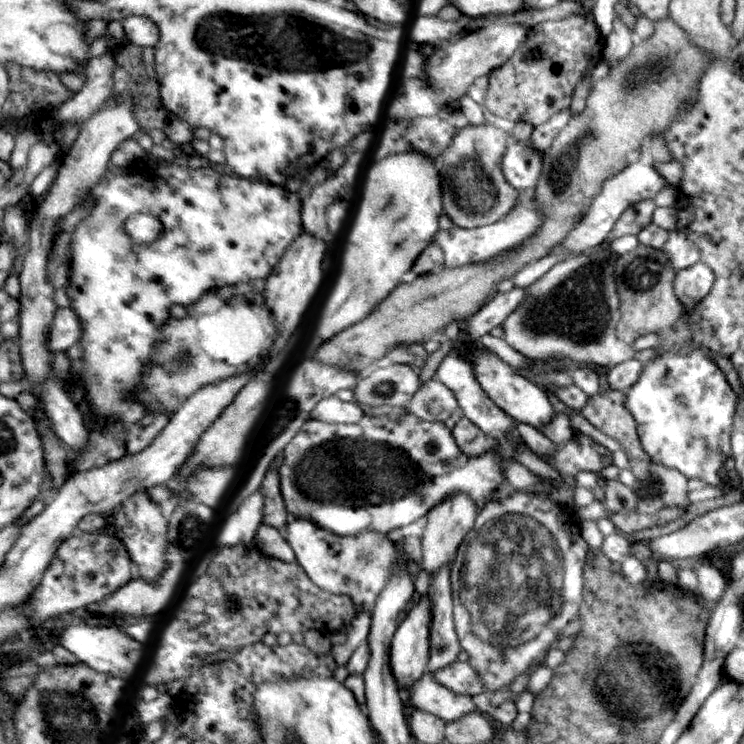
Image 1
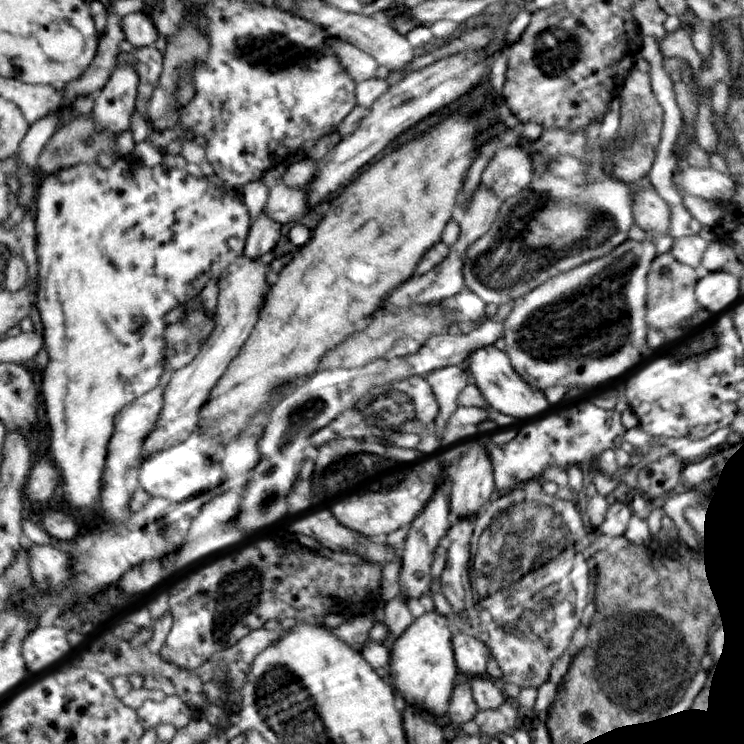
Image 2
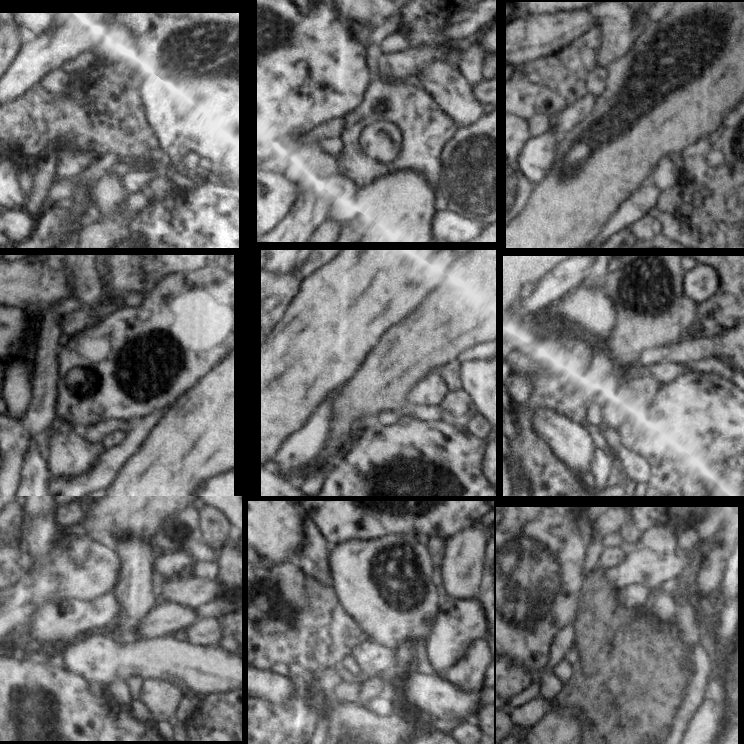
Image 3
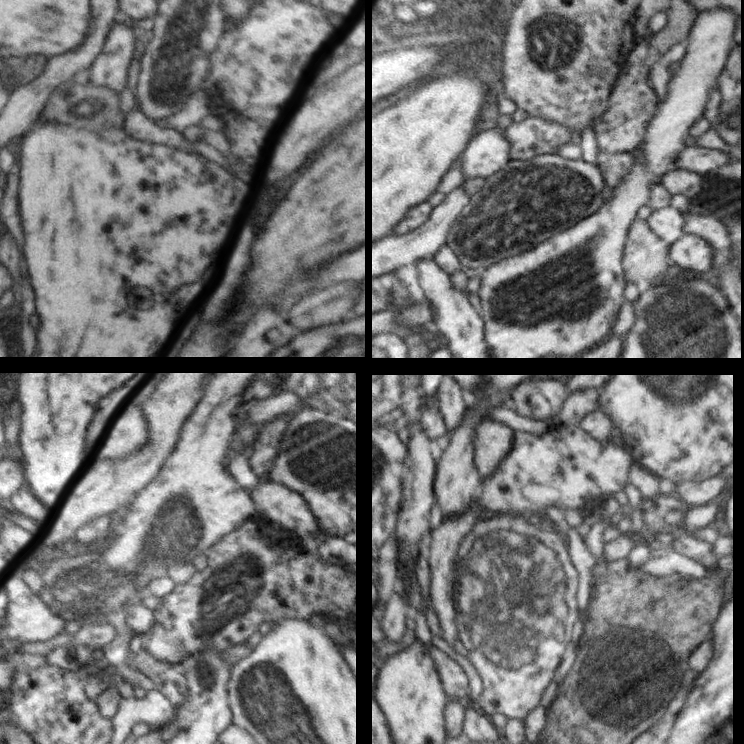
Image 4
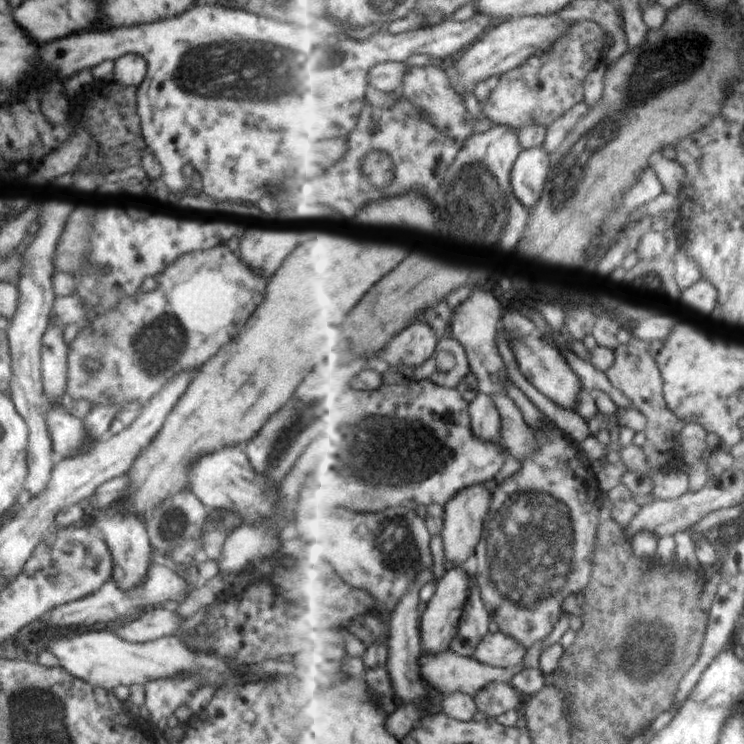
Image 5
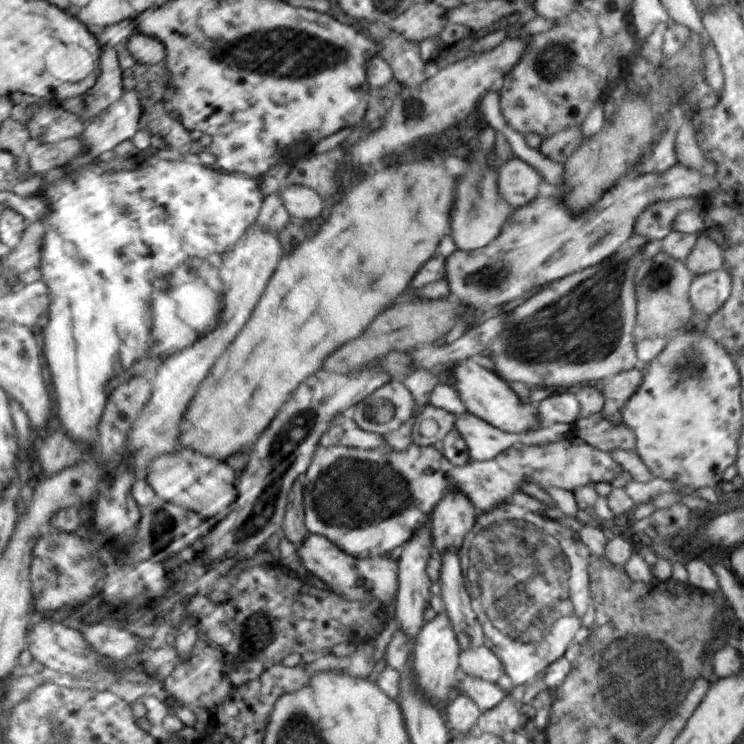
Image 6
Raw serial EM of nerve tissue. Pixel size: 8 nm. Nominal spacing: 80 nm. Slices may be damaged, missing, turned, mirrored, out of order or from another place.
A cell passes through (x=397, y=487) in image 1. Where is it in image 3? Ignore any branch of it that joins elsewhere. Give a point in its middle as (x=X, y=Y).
(x=427, y=477)

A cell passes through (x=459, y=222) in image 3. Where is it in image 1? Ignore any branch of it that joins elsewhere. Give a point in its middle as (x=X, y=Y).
(x=459, y=246)

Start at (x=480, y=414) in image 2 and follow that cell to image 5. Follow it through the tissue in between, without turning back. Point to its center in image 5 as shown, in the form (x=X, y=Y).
(x=448, y=364)

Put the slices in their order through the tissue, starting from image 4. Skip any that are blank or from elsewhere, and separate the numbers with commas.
4, 2, 6, 1, 5, 3

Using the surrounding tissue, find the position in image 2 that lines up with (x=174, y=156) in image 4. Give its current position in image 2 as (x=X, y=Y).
(x=174, y=183)

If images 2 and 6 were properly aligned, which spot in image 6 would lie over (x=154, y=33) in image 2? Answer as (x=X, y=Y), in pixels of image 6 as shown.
(x=166, y=46)

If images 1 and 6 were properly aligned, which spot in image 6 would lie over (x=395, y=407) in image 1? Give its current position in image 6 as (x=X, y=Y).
(x=394, y=427)

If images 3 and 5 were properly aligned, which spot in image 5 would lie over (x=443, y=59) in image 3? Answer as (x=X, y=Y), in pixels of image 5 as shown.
(x=439, y=75)

